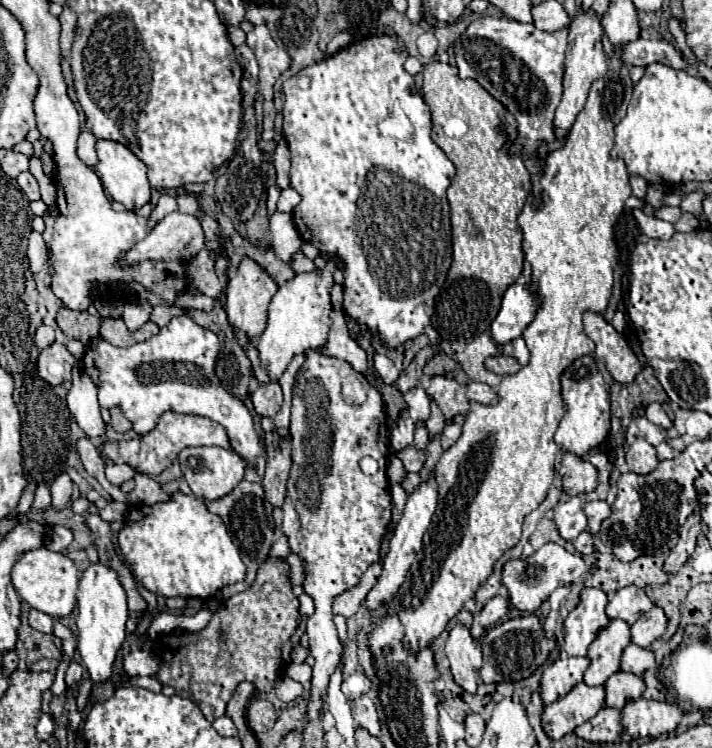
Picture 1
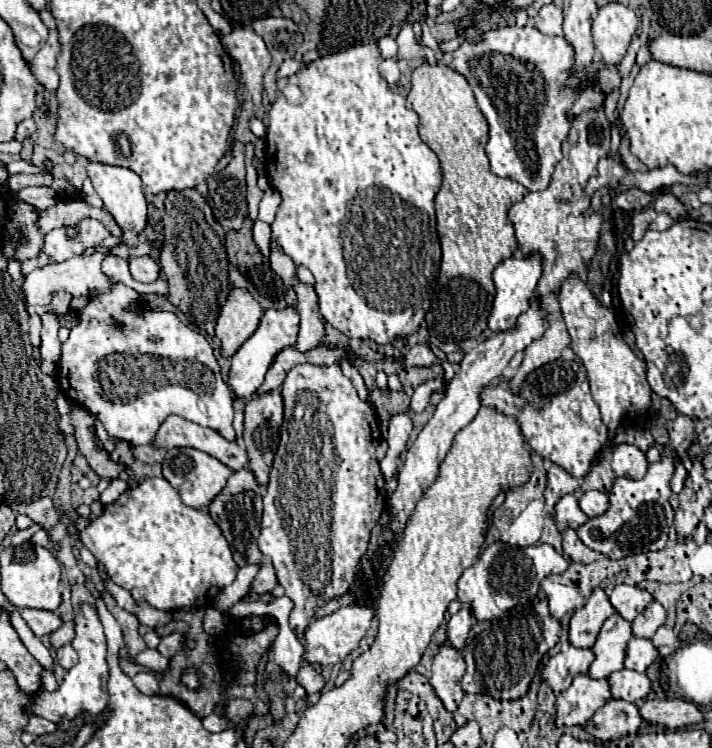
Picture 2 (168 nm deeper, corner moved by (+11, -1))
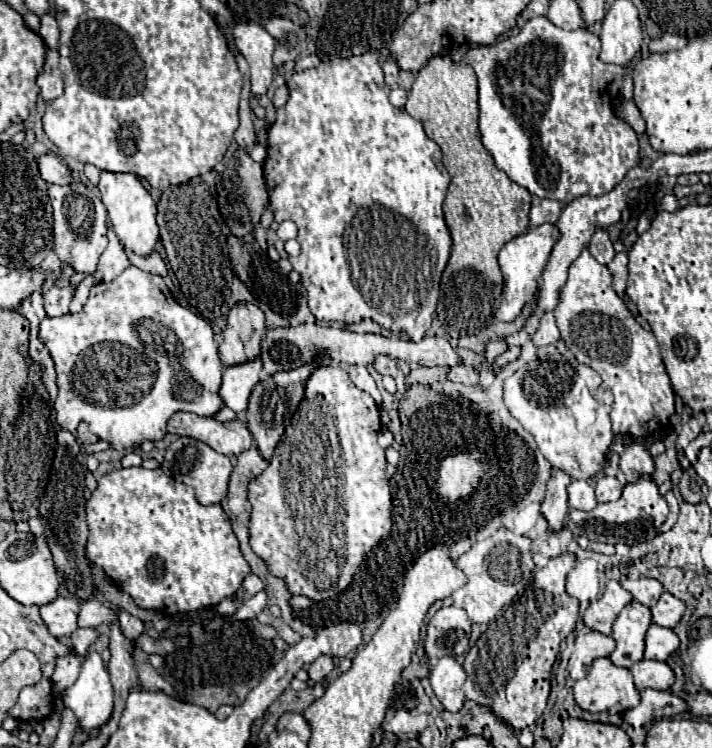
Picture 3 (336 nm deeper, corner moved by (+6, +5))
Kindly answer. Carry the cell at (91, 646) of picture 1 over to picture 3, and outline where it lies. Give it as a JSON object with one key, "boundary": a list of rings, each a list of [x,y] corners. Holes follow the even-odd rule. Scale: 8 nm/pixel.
{"boundary":[[[91,652],[83,660],[77,682],[57,702],[75,712],[81,730],[95,730],[109,720],[113,712],[113,686],[97,652]]]}

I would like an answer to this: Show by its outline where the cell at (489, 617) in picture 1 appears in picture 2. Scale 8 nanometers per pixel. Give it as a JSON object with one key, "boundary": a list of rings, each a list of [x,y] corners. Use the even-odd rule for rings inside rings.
{"boundary":[[[462,608],[460,612],[456,612],[448,622],[448,640],[446,642],[450,646],[462,650],[472,622],[474,622],[474,618],[472,618],[472,614],[468,614],[468,608]]]}

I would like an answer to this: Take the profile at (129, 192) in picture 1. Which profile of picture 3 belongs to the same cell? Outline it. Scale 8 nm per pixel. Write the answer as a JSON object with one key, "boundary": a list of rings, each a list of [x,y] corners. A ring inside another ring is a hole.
{"boundary":[[[101,172],[101,180],[97,184],[101,192],[101,200],[109,212],[109,220],[113,224],[113,230],[119,238],[119,242],[139,254],[139,256],[149,256],[155,250],[155,244],[159,240],[159,226],[155,222],[155,202],[151,194],[145,190],[141,180],[135,174],[117,174],[117,172]]]}

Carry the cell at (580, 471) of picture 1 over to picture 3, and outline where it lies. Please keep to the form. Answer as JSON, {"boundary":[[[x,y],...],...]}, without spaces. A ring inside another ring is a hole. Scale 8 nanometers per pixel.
{"boundary":[[[557,470],[557,474],[547,484],[547,494],[541,504],[541,514],[549,524],[549,532],[559,532],[565,526],[565,516],[569,510],[567,506],[569,484],[571,484],[571,478],[563,470]]]}

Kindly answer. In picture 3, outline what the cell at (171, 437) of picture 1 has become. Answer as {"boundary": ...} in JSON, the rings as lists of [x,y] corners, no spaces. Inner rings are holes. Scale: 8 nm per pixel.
{"boundary":[[[177,412],[167,422],[167,432],[201,440],[209,444],[215,452],[227,456],[239,456],[253,444],[253,436],[247,428],[245,418],[241,416],[229,422],[217,422],[215,418],[197,416],[191,412]]]}

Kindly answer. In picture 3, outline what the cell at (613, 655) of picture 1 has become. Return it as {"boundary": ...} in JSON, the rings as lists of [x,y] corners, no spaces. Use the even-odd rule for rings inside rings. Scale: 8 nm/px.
{"boundary":[[[631,602],[627,604],[613,624],[613,638],[617,648],[609,656],[613,664],[631,668],[635,662],[643,658],[645,652],[645,632],[653,624],[651,610],[643,604]]]}

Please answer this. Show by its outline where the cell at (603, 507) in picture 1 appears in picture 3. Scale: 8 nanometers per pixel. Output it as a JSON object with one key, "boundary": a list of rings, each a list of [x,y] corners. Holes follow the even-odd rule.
{"boundary":[[[603,476],[597,480],[595,492],[597,492],[597,500],[599,502],[611,502],[611,500],[619,500],[623,490],[623,484],[617,478],[611,476]]]}

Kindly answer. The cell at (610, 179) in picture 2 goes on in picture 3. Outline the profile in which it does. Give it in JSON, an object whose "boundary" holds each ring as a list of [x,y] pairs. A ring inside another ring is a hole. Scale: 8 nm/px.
{"boundary":[[[537,16],[537,18],[531,18],[517,36],[511,36],[511,38],[507,38],[503,42],[495,42],[495,44],[489,44],[489,46],[475,46],[465,54],[465,62],[469,66],[473,66],[473,70],[477,72],[477,78],[479,78],[479,130],[481,130],[481,142],[489,150],[489,154],[493,156],[495,166],[499,170],[503,170],[513,182],[527,188],[533,196],[551,198],[551,200],[557,200],[561,204],[569,204],[579,196],[601,196],[601,194],[613,190],[625,178],[625,172],[629,172],[629,168],[639,164],[639,140],[637,140],[637,134],[623,118],[619,118],[615,114],[615,100],[621,96],[623,80],[627,76],[631,76],[631,68],[615,66],[615,64],[603,64],[597,58],[599,48],[601,48],[601,40],[599,40],[599,36],[595,32],[589,32],[585,28],[565,32],[565,30],[557,28],[549,18]]]}

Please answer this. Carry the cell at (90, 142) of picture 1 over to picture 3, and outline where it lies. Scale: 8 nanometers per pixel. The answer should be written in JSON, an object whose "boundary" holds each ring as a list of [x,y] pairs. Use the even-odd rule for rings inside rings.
{"boundary":[[[109,226],[109,246],[107,250],[101,254],[99,264],[97,264],[97,272],[95,272],[95,280],[97,282],[107,282],[117,278],[125,268],[129,266],[129,258],[121,246],[121,242],[117,240],[113,228]]]}

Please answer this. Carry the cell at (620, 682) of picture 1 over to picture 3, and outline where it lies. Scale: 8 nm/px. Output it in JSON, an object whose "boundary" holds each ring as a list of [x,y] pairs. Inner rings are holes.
{"boundary":[[[641,660],[631,666],[631,674],[639,690],[645,690],[645,688],[669,690],[675,682],[673,670],[665,662],[659,662],[659,660]]]}

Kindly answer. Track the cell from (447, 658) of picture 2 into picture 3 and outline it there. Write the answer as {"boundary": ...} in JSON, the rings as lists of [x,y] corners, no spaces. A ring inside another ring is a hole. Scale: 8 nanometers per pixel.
{"boundary":[[[443,656],[429,674],[433,692],[449,712],[459,712],[465,702],[463,666],[453,656]]]}

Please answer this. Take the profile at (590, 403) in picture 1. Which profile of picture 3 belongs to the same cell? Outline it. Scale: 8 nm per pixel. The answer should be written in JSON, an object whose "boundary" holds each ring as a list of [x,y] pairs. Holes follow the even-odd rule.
{"boundary":[[[553,354],[531,364],[531,368],[527,366],[527,370],[517,370],[503,386],[509,412],[535,436],[541,454],[551,462],[551,466],[567,472],[571,478],[595,476],[603,468],[607,450],[613,442],[609,420],[613,394],[606,390],[602,400],[593,396],[601,383],[601,377],[589,366],[579,364],[575,358],[565,360],[561,354]]]}

